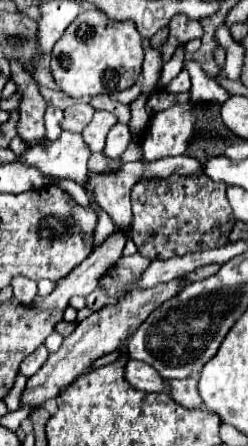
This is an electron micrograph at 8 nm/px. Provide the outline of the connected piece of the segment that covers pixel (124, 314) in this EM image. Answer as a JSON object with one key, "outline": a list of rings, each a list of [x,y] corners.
{"outline":[[[177,281],[161,283],[159,287],[151,287],[151,289],[145,289],[145,291],[131,291],[123,299],[119,299],[117,303],[105,305],[103,309],[91,313],[63,341],[61,349],[57,353],[49,355],[45,367],[41,367],[41,371],[37,371],[33,377],[29,377],[27,387],[21,393],[21,407],[29,405],[33,409],[39,409],[47,399],[55,399],[79,375],[87,373],[89,367],[97,359],[101,359],[101,357],[117,351],[121,347],[121,343],[125,343],[133,335],[133,331],[143,323],[143,319],[149,317],[149,311],[153,311],[153,307],[159,307],[161,303],[165,303],[165,299],[171,299],[177,291],[181,291],[181,287],[177,287]]]}

